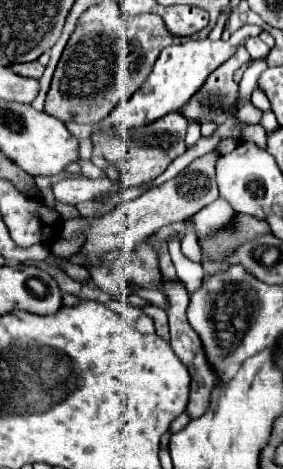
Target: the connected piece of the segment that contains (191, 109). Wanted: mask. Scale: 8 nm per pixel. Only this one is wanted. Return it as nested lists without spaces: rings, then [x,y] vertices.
[[[239,47],[235,59],[229,59],[221,67],[217,67],[217,71],[213,71],[209,79],[201,85],[201,91],[197,91],[197,95],[193,95],[193,99],[189,99],[189,103],[185,103],[179,113],[199,125],[207,121],[221,125],[229,117],[233,117],[241,105],[239,83],[233,81],[233,75],[249,59],[251,57],[247,49]]]

